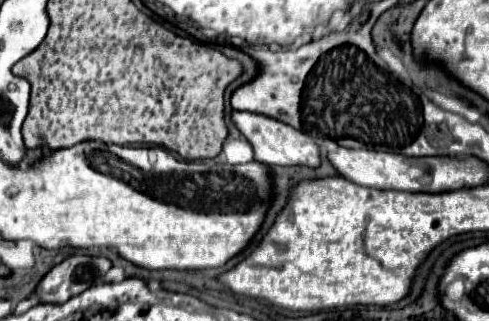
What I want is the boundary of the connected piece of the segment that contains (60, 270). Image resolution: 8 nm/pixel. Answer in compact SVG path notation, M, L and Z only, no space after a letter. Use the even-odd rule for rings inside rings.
M72 255L48 271L36 287L46 287L36 291L40 303L62 305L70 297L86 291L92 285L102 283L102 275L110 269L110 261L106 257L88 257L88 255Z

